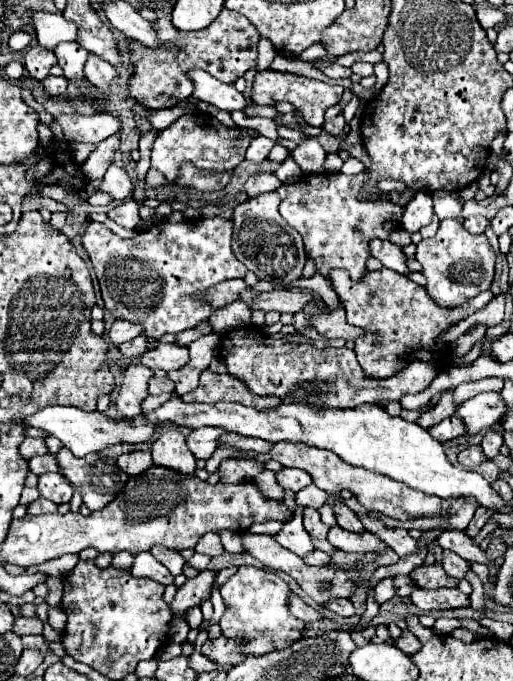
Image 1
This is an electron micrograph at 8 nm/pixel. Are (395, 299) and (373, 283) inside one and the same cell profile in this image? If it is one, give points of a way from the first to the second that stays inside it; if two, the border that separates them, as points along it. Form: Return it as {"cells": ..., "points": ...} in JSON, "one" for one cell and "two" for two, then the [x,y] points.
{"cells":"one","points":[[383,294]]}

